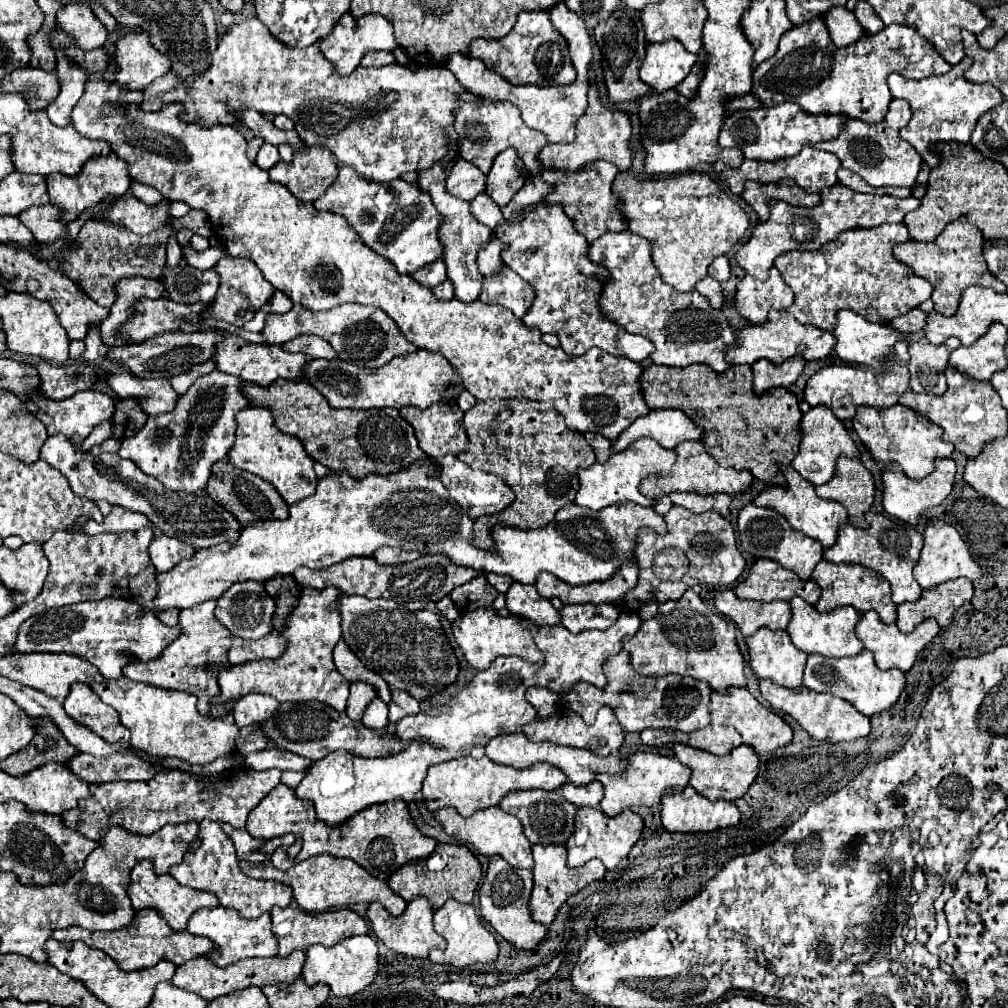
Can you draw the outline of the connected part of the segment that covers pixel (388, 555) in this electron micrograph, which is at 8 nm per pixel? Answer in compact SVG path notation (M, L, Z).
M382 548L372 554L372 558L378 560L378 564L400 564L400 562L412 562L420 558L422 554L418 552L408 552L408 550L398 550L398 548Z

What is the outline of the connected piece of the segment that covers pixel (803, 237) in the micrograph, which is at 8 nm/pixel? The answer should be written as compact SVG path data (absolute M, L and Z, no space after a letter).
M834 186L822 194L822 204L814 208L796 208L780 200L770 202L770 218L760 222L752 238L740 246L736 260L746 270L746 274L766 280L768 270L774 266L774 260L790 250L820 250L826 242L834 240L840 232L852 228L876 228L880 224L898 224L904 216L920 206L920 200L910 198L894 198L894 196L874 196L874 194L860 194L846 186Z

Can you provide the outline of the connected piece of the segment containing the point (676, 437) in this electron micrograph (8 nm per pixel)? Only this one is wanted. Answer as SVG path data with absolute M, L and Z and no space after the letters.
M652 410L648 416L638 418L630 424L616 442L612 442L614 452L626 450L634 440L650 436L662 448L676 448L686 440L700 440L702 428L696 426L682 410Z

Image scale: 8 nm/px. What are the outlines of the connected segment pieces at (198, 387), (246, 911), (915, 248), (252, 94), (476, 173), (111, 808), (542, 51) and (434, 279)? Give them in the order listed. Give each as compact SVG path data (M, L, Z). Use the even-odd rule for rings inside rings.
M212 370L198 378L188 392L178 398L174 412L148 418L142 430L122 440L118 454L122 458L130 458L142 472L162 480L168 488L194 494L206 488L212 464L230 452L230 446L234 444L236 412L248 406L250 400L242 394L242 380L220 370Z
M202 822L200 824L200 836L204 840L202 846L196 852L186 854L180 864L170 868L168 874L182 886L190 886L194 890L204 890L204 892L214 894L220 900L220 906L232 908L248 920L258 918L264 912L270 912L274 906L288 908L292 902L290 886L286 886L282 882L274 882L274 880L254 880L254 878L242 874L242 870L236 864L234 844L230 844L230 838L226 834L222 834L222 836L220 834L222 834L222 830L216 824Z
M958 218L954 222L950 222L944 232L938 236L936 242L924 244L924 242L904 242L904 244L896 244L894 246L894 256L912 266L914 272L922 278L926 278L932 286L932 302L934 302L934 310L940 312L942 316L954 316L960 304L960 296L968 286L986 286L986 288L994 288L996 292L1006 292L1006 286L994 278L994 274L988 272L986 268L986 260L982 256L982 246L984 246L984 238L980 234L980 230L968 222L968 218Z
M246 18L228 28L222 36L218 36L218 46L212 54L210 68L202 74L194 74L194 78L178 78L174 72L152 82L144 92L142 110L158 112L166 104L182 104L184 114L180 116L184 122L198 122L206 128L216 124L234 126L238 118L234 116L242 108L256 110L264 116L286 114L294 120L296 132L306 146L324 146L336 156L338 166L352 166L358 174L376 180L390 182L404 172L426 170L440 158L446 158L450 150L456 148L458 134L454 130L454 110L460 100L476 102L482 100L472 96L470 92L458 86L458 80L444 66L420 68L418 72L392 64L384 68L364 68L354 70L350 76L338 76L334 66L318 52L318 44L310 48L288 48L266 30L266 26L258 18Z
M458 158L454 168L450 170L452 174L446 180L446 190L466 202L476 198L480 192L486 188L486 176L470 162Z
M244 766L242 776L238 770L230 770L226 772L226 782L224 776L210 776L208 784L206 776L192 776L178 768L160 768L158 774L146 782L106 782L94 786L88 800L82 800L76 810L68 810L60 816L66 826L72 826L92 840L100 840L110 826L122 826L128 832L138 834L152 834L166 824L184 824L192 820L200 824L204 818L244 828L250 810L254 810L260 800L280 784L280 774L278 768L256 772Z
M532 10L518 14L512 32L500 40L478 38L470 46L468 58L478 58L490 70L504 76L510 84L536 84L536 86L566 86L574 82L576 70L568 54L566 40L550 22L550 10Z
M434 260L434 262L422 266L418 272L414 272L412 278L426 288L434 288L446 280L446 266L442 260Z

